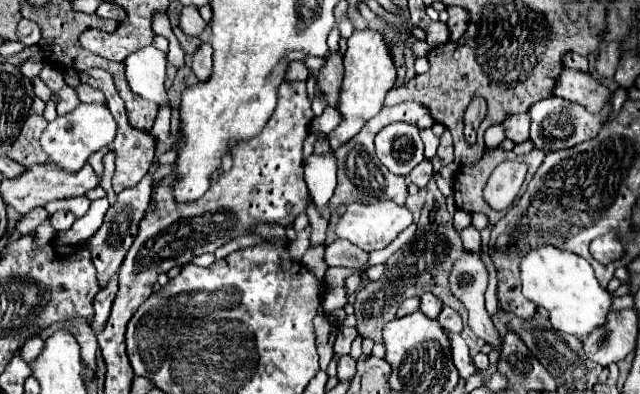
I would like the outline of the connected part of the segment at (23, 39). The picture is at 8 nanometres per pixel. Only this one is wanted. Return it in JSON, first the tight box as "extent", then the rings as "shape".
{"extent":[18,19,40,47],"shape":[[[22,19],[18,23],[18,41],[26,47],[30,45],[36,45],[40,41],[40,27],[34,23],[34,21],[28,21],[28,19]]]}

